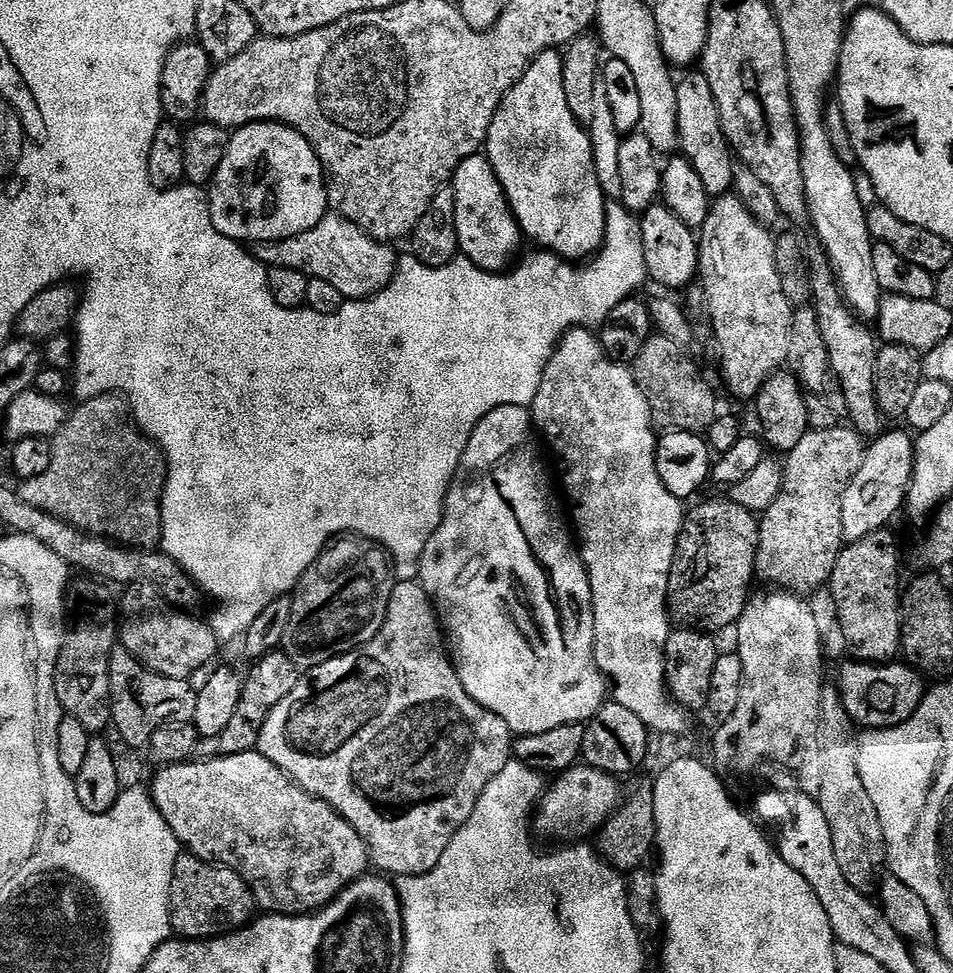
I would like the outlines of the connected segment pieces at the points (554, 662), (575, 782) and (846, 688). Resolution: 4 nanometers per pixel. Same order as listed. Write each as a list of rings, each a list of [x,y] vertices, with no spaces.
[[[523,404],[498,406],[490,410],[490,414],[482,418],[482,422],[478,422],[462,454],[452,485],[448,488],[448,496],[444,499],[442,522],[430,542],[426,542],[418,577],[418,582],[432,599],[432,606],[436,609],[447,647],[454,657],[456,673],[462,686],[466,686],[466,694],[470,694],[470,698],[474,698],[474,702],[478,702],[486,710],[498,714],[498,718],[502,718],[502,722],[506,722],[508,729],[516,736],[546,734],[546,730],[554,730],[554,726],[584,724],[606,703],[606,681],[598,670],[594,654],[594,610],[590,578],[574,543],[569,521],[565,513],[564,516],[560,513],[560,504],[556,501],[556,492],[552,489],[552,480],[548,477],[548,468],[540,457],[536,440],[538,441],[538,436],[534,431],[532,413]]]
[[[569,768],[567,772],[557,775],[555,780],[556,785],[553,788],[551,785],[540,797],[534,812],[535,831],[556,840],[552,842],[580,842],[588,835],[591,837],[599,833],[622,803],[621,781],[597,768]]]
[[[853,660],[846,662],[836,684],[847,713],[863,729],[893,728],[904,724],[927,695],[925,677],[906,662],[890,662],[886,665],[864,664]]]

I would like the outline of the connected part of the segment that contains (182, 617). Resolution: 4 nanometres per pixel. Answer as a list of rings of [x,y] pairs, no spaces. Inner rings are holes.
[[[130,584],[123,592],[124,597],[118,600],[118,640],[135,660],[151,672],[186,681],[191,681],[195,672],[203,673],[213,663],[218,641],[211,623],[204,621],[203,624],[195,620],[195,615],[167,604],[154,586]]]

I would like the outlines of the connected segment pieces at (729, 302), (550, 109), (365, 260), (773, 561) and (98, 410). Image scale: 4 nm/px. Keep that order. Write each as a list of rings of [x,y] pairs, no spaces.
[[[735,194],[715,197],[711,201],[708,217],[698,229],[698,243],[700,246],[700,270],[698,273],[698,284],[704,287],[704,300],[708,303],[708,320],[712,323],[712,332],[716,335],[716,356],[720,359],[720,372],[724,375],[724,384],[740,400],[755,401],[756,395],[762,390],[762,386],[774,373],[781,371],[788,363],[788,351],[790,350],[790,334],[792,333],[792,313],[794,305],[782,294],[782,282],[778,282],[778,266],[774,266],[774,250],[776,242],[771,232],[765,225],[760,224],[746,210],[740,197]]]
[[[553,50],[538,54],[530,62],[530,66],[522,74],[522,78],[513,88],[504,95],[500,103],[500,109],[494,114],[494,122],[490,122],[490,130],[486,141],[486,155],[502,190],[508,199],[508,205],[517,222],[520,223],[520,231],[525,237],[528,236],[541,249],[552,252],[569,262],[584,262],[599,253],[600,247],[604,245],[604,231],[606,230],[606,210],[604,205],[606,197],[602,186],[598,182],[598,174],[594,170],[594,154],[592,153],[592,140],[588,137],[585,125],[578,123],[574,114],[570,114],[570,105],[566,102],[566,90],[562,87],[562,62],[563,55]]]
[[[328,214],[318,226],[294,238],[255,245],[254,255],[266,266],[289,268],[309,278],[322,278],[322,282],[330,282],[330,286],[342,290],[348,300],[366,300],[387,288],[394,278],[398,252],[392,248],[395,247],[391,243],[375,240],[344,217]]]
[[[819,426],[813,427],[806,434],[806,438],[802,438],[802,442],[798,442],[798,446],[794,446],[794,450],[792,452],[787,453],[786,459],[783,461],[784,466],[784,481],[782,482],[782,490],[778,494],[778,498],[774,498],[774,502],[763,514],[759,517],[760,521],[760,533],[758,534],[758,550],[756,551],[756,576],[759,579],[764,579],[766,583],[772,584],[768,586],[775,586],[780,590],[787,590],[789,592],[795,592],[797,594],[809,594],[808,592],[816,592],[819,588],[823,589],[825,585],[827,585],[828,581],[832,579],[832,571],[834,570],[834,562],[838,558],[838,554],[840,553],[840,549],[842,547],[843,534],[842,534],[842,502],[843,502],[843,494],[846,493],[848,483],[851,482],[852,476],[859,469],[860,465],[863,462],[864,454],[866,449],[866,440],[865,437],[861,436],[859,432],[856,431],[855,428],[851,426],[845,426],[845,428],[840,428],[840,426],[833,426],[831,428],[822,428]]]
[[[123,395],[95,396],[75,406],[77,408],[71,409],[62,430],[51,437],[52,454],[46,474],[19,485],[22,502],[65,520],[71,528],[87,532],[90,536],[100,536],[114,544],[123,544],[125,548],[155,549],[164,538],[160,499],[168,477],[168,459],[163,450],[137,428],[130,405]]]

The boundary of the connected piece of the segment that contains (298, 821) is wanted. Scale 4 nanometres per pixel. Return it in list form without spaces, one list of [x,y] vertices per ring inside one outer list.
[[[259,750],[234,754],[233,756],[220,754],[217,757],[217,760],[197,759],[195,762],[187,764],[170,764],[161,767],[157,771],[160,773],[152,780],[150,795],[152,801],[156,804],[156,808],[162,814],[162,818],[168,823],[170,830],[176,835],[181,845],[191,855],[197,856],[199,860],[206,860],[209,864],[223,865],[223,867],[237,872],[247,882],[248,889],[252,892],[252,897],[256,899],[256,903],[261,909],[264,908],[263,911],[265,913],[278,916],[307,916],[318,912],[326,905],[332,903],[332,899],[343,888],[348,888],[369,871],[368,847],[358,834],[358,830],[354,830],[354,826],[350,826],[350,822],[346,822],[346,818],[339,816],[326,801],[319,800],[316,796],[311,796],[307,790],[300,787],[299,784],[295,784],[281,768],[274,766],[274,762],[270,762],[270,758],[266,758]]]

